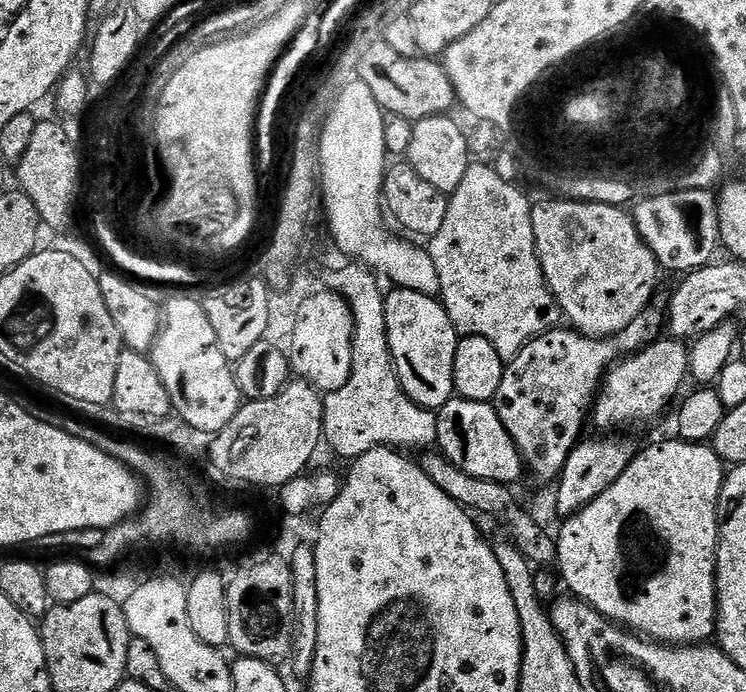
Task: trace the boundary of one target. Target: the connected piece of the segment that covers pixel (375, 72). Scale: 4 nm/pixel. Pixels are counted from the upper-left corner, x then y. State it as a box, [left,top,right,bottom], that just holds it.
[359,38,456,121]

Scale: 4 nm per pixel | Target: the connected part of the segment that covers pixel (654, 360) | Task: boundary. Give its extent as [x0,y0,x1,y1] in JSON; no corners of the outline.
[594,338,689,428]

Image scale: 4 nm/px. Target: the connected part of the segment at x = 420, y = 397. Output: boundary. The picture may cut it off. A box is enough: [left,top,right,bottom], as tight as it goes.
[384,286,461,410]

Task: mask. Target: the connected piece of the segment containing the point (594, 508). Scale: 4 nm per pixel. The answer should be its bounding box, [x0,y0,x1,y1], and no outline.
[555,438,726,646]

